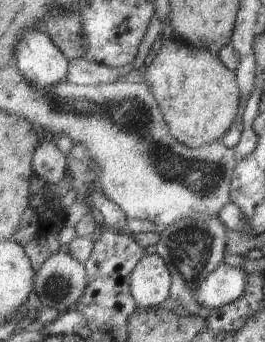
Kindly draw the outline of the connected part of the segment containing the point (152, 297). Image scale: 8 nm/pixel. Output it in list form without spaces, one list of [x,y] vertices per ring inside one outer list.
[[[157,252],[146,255],[131,273],[131,290],[139,309],[157,308],[169,300],[172,289],[172,271]]]

